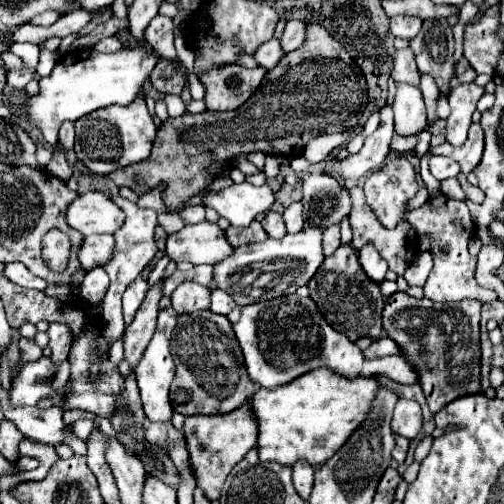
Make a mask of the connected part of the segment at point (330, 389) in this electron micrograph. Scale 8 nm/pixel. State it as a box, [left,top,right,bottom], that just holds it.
[251,367,381,465]

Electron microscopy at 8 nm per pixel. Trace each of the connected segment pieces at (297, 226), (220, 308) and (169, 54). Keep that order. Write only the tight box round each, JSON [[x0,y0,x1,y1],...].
[[283,203,303,233],[211,289,237,315],[145,15,180,61]]

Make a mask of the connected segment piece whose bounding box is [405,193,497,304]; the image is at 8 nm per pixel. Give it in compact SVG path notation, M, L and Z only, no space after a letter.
M439 193L433 199L429 199L423 207L409 211L405 219L413 225L413 229L419 235L429 235L433 239L431 255L433 255L433 271L429 279L423 285L423 295L437 303L455 303L463 299L476 299L485 303L491 303L497 299L494 290L479 287L475 281L475 259L467 251L467 243L475 235L475 223L471 221L469 209L463 201L449 199L447 195Z

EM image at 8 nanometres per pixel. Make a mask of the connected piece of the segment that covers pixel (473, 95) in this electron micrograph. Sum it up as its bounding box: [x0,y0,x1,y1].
[447,83,485,147]

